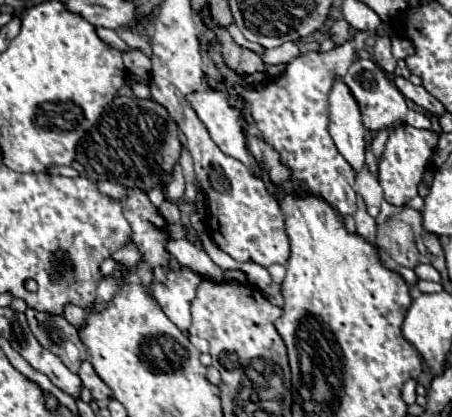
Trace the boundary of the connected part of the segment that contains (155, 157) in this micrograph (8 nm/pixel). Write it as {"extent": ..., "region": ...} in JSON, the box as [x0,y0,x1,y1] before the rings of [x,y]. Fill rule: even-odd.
{"extent":[77,97,181,193],"region":[[[115,97],[111,105],[103,111],[99,117],[99,125],[91,127],[85,137],[79,141],[79,151],[77,151],[77,161],[85,167],[85,173],[91,179],[97,181],[111,181],[129,187],[129,189],[143,189],[149,193],[153,187],[165,187],[171,183],[171,173],[173,167],[179,163],[181,157],[181,131],[179,125],[175,125],[175,119],[167,113],[163,105],[159,105],[153,99],[137,99],[137,97]]]}

